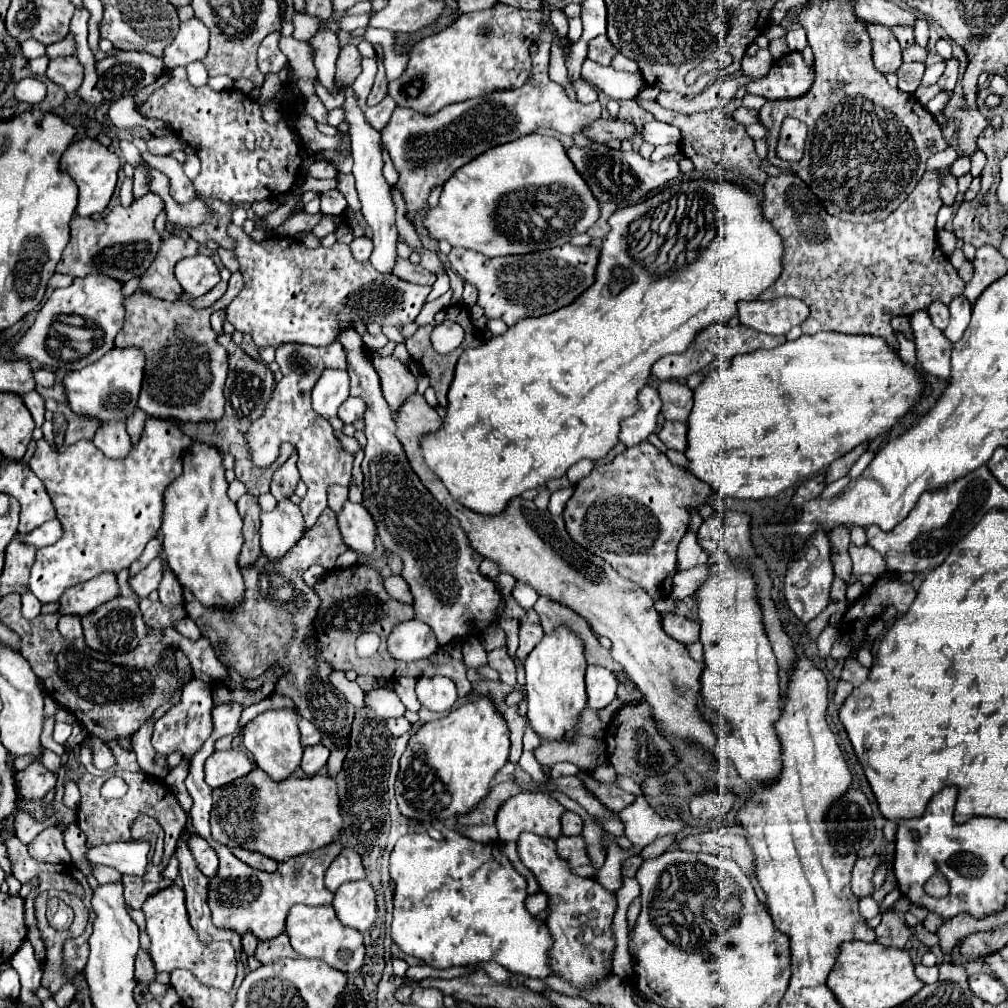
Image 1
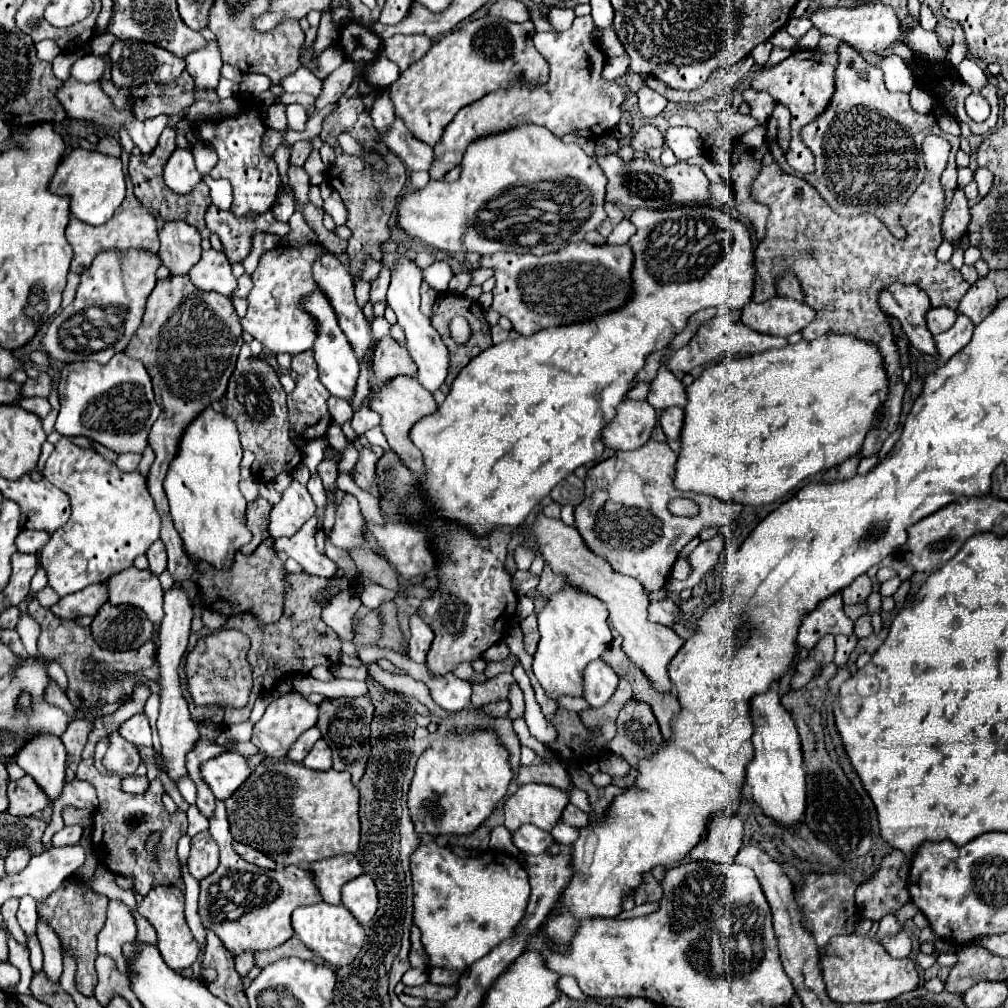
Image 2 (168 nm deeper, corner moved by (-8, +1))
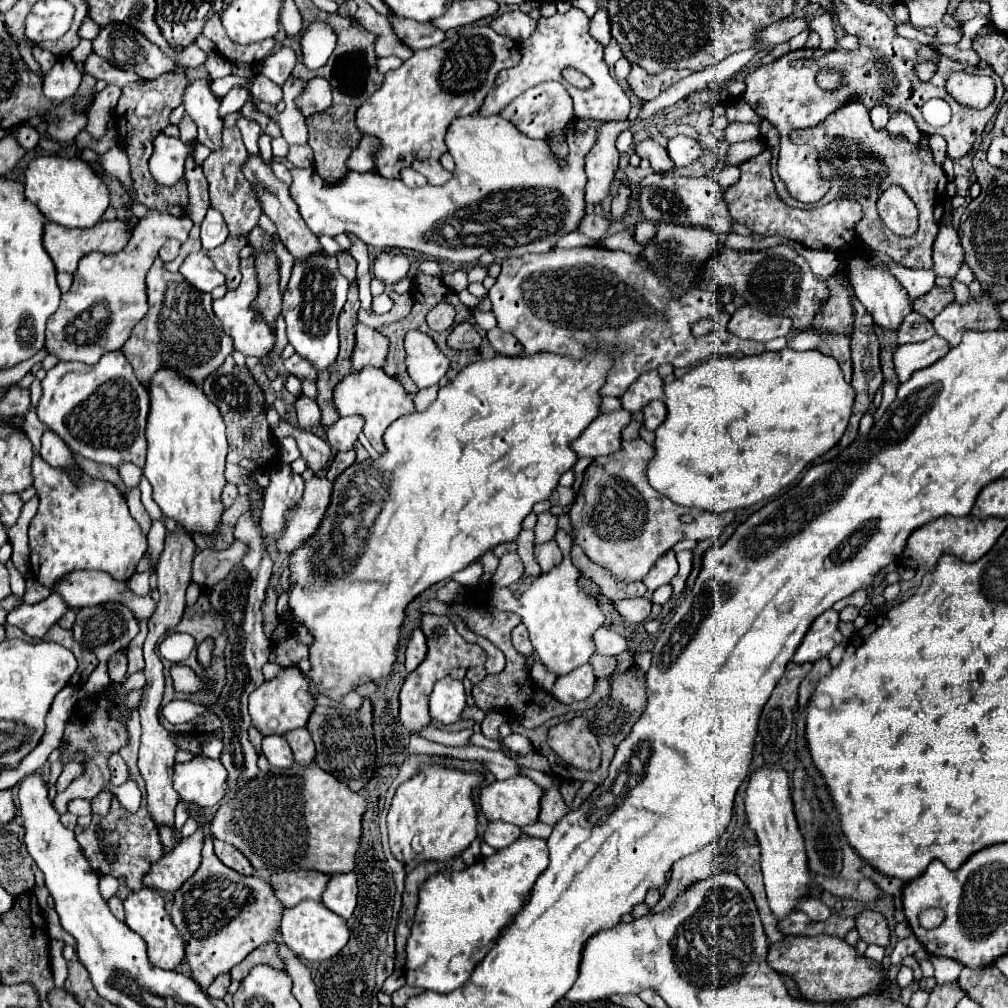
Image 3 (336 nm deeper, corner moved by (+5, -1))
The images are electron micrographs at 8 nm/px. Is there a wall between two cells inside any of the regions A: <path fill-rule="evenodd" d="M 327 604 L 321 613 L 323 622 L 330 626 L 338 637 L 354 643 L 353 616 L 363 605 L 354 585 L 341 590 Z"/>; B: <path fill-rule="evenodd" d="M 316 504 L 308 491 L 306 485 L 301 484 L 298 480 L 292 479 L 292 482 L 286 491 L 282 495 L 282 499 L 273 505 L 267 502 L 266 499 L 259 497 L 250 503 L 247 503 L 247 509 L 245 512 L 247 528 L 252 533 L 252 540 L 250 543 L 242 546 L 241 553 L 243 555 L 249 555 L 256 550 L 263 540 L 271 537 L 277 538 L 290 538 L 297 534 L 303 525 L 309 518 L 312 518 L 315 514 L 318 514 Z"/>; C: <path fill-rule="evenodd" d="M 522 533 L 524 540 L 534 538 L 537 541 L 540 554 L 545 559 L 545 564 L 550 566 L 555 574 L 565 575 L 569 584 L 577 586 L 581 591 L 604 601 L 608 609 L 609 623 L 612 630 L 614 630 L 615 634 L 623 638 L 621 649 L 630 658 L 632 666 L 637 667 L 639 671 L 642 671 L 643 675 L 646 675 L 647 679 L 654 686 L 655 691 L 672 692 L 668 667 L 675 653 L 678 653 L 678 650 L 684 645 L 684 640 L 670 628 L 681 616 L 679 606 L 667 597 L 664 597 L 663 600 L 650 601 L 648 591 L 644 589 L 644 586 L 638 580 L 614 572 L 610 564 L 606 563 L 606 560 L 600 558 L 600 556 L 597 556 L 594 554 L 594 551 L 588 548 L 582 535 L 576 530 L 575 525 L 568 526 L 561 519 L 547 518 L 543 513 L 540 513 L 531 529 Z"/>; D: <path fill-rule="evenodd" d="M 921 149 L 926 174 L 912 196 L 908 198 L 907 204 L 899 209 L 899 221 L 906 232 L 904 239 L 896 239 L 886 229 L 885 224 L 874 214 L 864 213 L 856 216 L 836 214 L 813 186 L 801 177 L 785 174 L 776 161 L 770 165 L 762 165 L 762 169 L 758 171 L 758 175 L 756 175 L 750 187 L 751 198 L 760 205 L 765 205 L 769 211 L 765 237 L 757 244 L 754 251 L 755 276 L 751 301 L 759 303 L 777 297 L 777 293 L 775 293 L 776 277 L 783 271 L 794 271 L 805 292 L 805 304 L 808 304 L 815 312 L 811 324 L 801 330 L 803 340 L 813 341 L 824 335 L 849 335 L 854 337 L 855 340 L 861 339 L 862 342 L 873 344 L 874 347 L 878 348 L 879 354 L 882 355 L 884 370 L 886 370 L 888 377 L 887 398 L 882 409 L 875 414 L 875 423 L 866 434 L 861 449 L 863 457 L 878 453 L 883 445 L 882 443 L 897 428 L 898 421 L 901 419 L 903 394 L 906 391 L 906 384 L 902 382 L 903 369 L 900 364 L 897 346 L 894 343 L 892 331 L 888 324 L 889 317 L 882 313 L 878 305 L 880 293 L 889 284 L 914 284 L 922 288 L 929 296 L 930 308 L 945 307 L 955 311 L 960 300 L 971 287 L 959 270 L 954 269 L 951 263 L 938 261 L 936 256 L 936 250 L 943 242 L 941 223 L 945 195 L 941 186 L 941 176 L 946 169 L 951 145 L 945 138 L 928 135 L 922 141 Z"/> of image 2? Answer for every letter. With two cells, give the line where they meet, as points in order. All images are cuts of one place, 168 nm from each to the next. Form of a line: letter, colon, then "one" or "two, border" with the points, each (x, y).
A: one
B: two, border (273, 505), (269, 511), (267, 523), (267, 532), (270, 536)
C: two, border (650, 601), (648, 617), (655, 622), (669, 627)
D: one

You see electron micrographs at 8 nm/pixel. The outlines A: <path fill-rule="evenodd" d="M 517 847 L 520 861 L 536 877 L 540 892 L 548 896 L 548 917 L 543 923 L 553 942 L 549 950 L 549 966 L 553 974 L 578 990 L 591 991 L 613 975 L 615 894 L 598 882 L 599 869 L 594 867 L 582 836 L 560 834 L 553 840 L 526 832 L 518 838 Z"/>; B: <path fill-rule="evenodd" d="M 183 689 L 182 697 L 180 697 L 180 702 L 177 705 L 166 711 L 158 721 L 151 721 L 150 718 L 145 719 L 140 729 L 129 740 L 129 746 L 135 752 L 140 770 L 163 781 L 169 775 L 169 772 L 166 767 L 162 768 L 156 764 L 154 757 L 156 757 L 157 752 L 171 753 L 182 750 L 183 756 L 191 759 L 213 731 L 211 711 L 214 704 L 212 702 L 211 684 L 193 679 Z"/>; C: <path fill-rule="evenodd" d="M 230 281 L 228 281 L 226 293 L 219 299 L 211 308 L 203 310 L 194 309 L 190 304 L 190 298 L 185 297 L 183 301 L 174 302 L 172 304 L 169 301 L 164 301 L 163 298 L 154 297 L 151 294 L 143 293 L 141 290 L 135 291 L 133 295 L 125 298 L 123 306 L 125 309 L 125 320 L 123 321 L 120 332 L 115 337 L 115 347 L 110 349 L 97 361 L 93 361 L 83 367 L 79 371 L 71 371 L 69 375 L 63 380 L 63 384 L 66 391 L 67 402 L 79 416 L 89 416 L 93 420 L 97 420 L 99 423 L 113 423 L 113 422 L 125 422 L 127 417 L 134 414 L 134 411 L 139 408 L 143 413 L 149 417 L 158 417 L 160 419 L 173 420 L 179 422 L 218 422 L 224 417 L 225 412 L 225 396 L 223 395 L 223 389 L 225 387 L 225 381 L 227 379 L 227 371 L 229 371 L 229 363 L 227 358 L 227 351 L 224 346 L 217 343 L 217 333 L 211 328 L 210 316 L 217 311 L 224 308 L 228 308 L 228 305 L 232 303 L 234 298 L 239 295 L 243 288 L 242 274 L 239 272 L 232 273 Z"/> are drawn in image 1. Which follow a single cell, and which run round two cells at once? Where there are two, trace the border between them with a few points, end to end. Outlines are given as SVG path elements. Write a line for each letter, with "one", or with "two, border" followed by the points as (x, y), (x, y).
A: two, border (555, 840), (556, 852), (567, 862), (572, 871), (582, 876), (596, 878)
B: two, border (155, 722), (150, 739), (151, 744), (157, 751)
C: two, border (115, 346), (137, 346), (144, 354), (145, 365), (137, 407)

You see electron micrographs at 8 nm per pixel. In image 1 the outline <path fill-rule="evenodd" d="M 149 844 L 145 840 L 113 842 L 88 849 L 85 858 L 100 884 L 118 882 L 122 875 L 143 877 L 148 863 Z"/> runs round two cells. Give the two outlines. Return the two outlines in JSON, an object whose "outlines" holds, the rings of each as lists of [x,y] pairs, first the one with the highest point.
{"outlines":[[[[145,840],[113,842],[88,849],[85,858],[94,864],[111,867],[121,875],[143,877],[148,863],[149,844]]],[[[89,863],[92,869],[92,874],[96,877],[96,881],[100,884],[106,884],[107,882],[118,882],[122,880],[121,873],[118,873],[115,869],[100,864]]]]}

